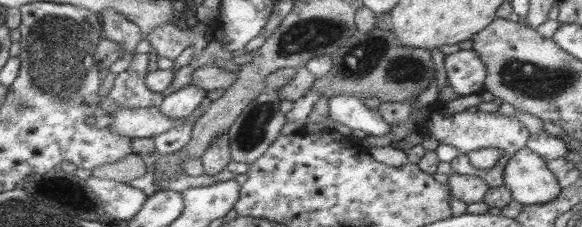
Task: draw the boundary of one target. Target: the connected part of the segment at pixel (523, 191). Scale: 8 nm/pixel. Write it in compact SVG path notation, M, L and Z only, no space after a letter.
M526 147L518 149L503 167L503 185L510 190L511 199L522 205L538 205L550 201L561 190L545 161Z

